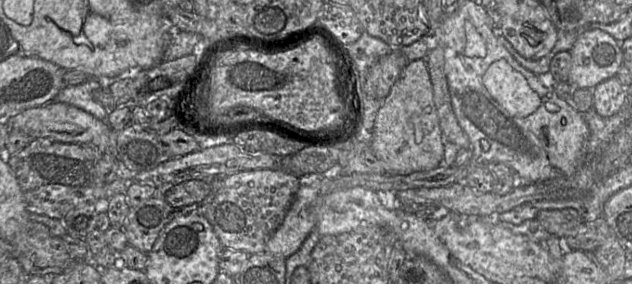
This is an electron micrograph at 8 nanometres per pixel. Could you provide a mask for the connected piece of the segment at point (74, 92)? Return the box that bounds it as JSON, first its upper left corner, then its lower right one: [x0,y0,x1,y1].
[53,78,116,120]

